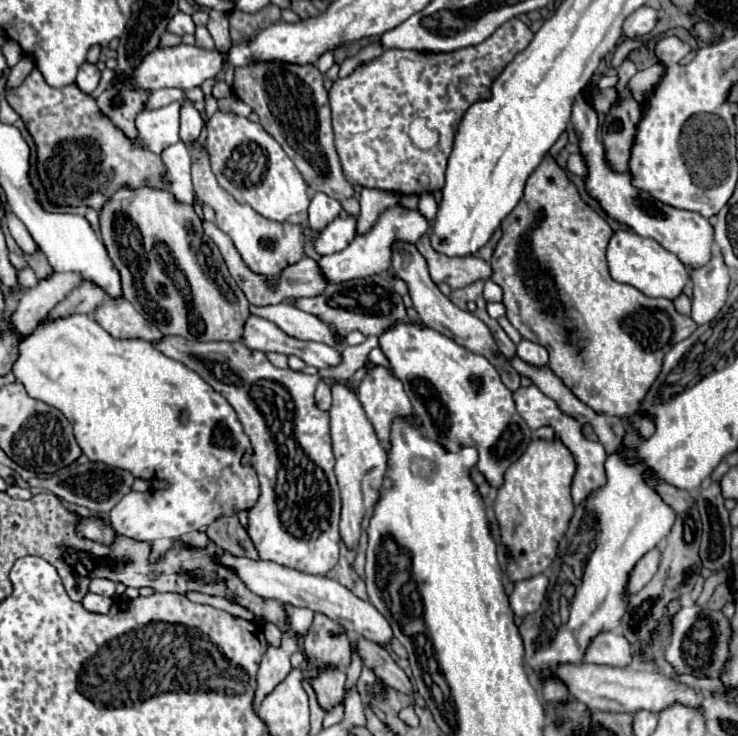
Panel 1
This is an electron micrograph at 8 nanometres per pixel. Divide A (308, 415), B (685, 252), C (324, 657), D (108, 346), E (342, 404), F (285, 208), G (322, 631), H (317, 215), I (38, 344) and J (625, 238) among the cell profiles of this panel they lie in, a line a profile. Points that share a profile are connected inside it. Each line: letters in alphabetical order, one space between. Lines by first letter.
A
B
C G
D I
E
F
H
J

